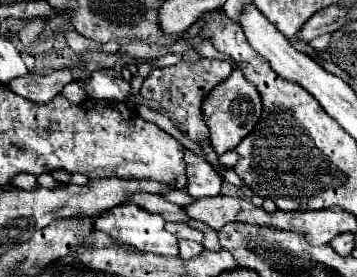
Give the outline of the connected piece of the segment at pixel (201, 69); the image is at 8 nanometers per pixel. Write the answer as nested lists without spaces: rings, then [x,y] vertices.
[[[202,59],[200,63],[178,63],[174,67],[162,67],[162,69],[154,69],[150,71],[150,75],[144,79],[142,83],[142,91],[140,95],[144,99],[152,99],[158,101],[162,105],[162,113],[168,115],[174,125],[192,141],[198,139],[208,139],[208,127],[204,123],[204,115],[202,115],[202,101],[204,97],[210,93],[210,89],[214,89],[218,83],[222,83],[228,75],[232,73],[232,65],[226,61],[218,61],[218,59]]]

